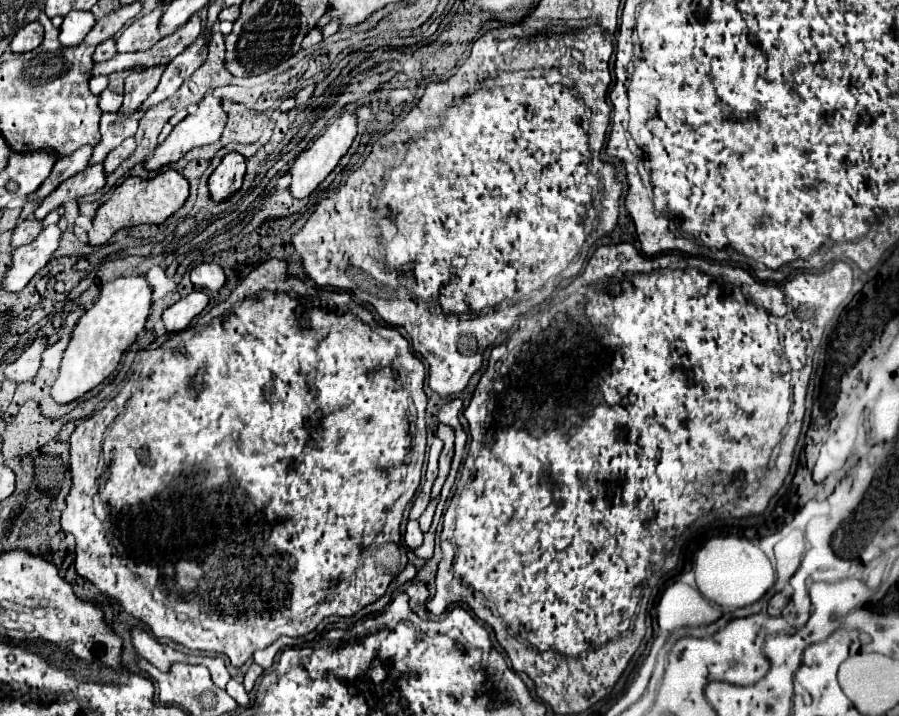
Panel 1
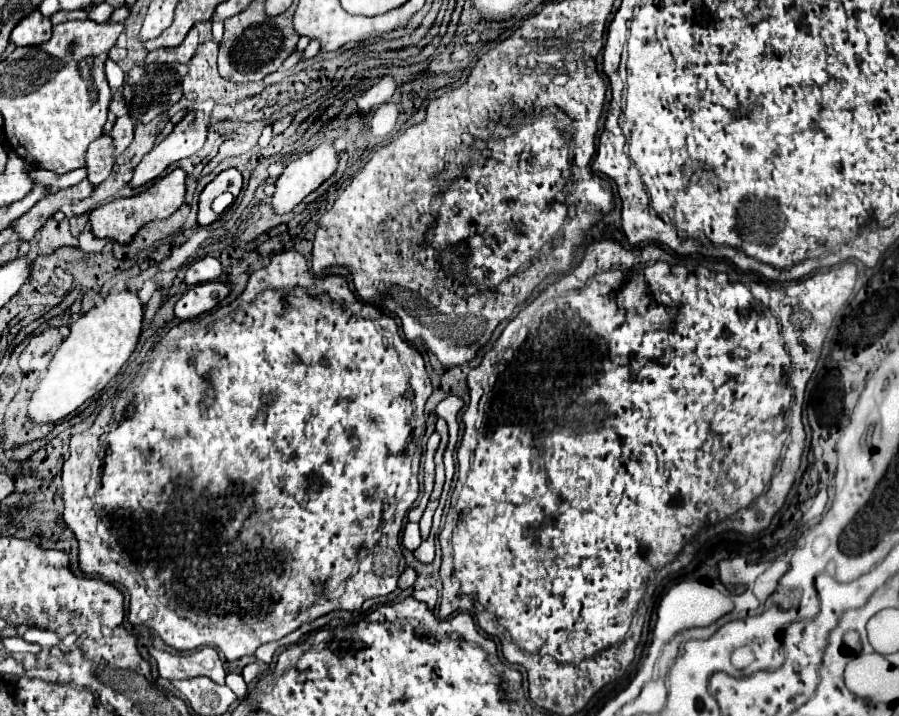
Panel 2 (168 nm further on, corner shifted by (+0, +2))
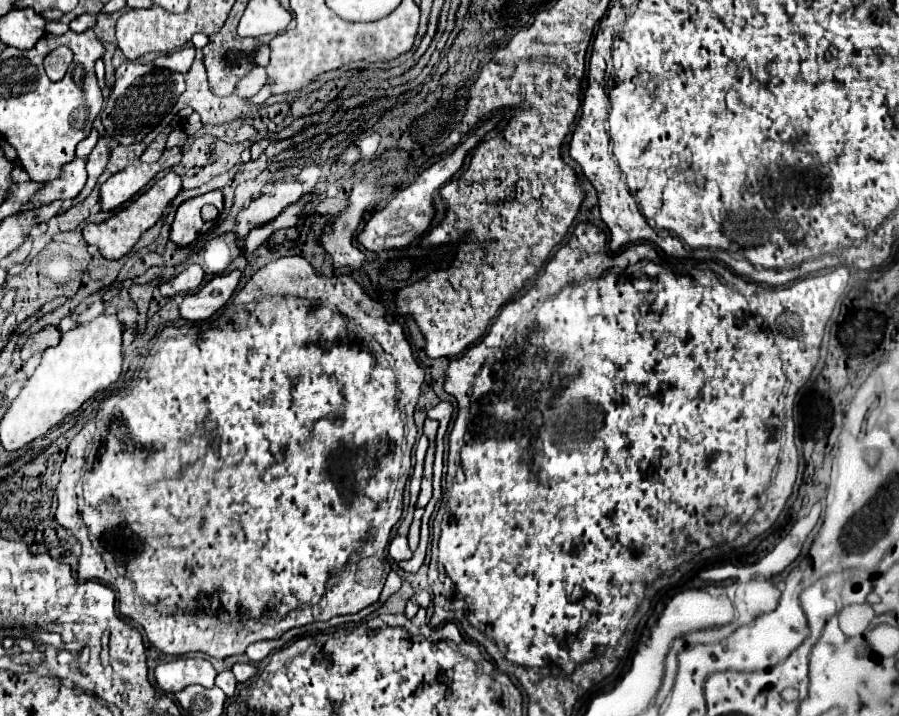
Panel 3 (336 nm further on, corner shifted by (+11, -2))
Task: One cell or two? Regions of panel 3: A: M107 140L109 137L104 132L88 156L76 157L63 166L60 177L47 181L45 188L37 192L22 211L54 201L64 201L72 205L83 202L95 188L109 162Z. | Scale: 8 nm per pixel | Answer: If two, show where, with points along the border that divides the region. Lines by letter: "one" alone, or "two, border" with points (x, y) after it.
A: two, border (86, 156), (85, 168), (87, 179), (82, 189), (70, 203)

